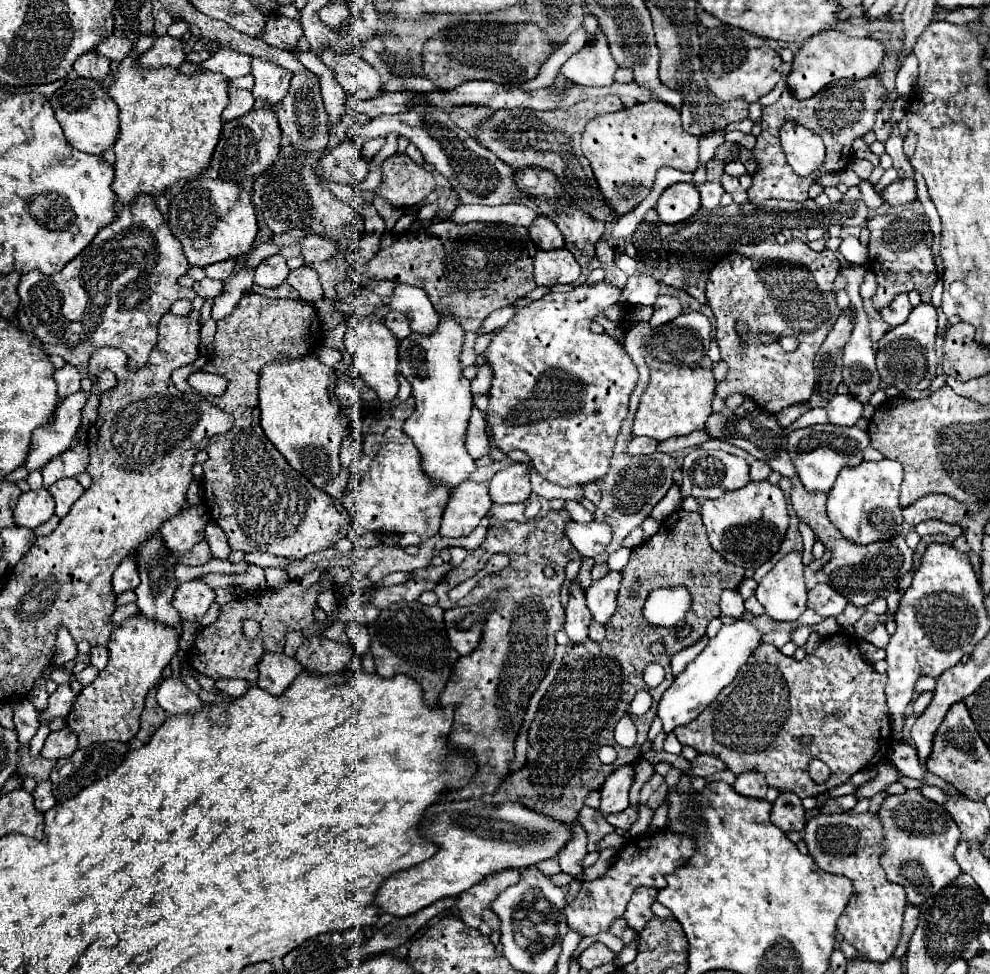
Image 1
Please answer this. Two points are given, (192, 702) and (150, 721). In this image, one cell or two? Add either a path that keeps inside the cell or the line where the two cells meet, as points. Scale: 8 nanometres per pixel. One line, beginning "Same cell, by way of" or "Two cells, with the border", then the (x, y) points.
Two cells, with the border (157, 686), (156, 699), (158, 705), (167, 713), (167, 716)

